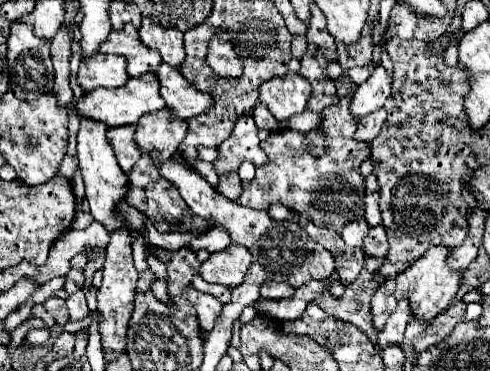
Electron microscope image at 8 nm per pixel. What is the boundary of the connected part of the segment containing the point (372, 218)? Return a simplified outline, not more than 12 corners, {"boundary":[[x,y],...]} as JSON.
{"boundary":[[375,175],[365,179],[365,221],[381,223],[379,187]]}

